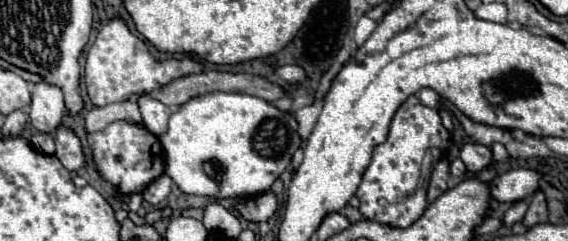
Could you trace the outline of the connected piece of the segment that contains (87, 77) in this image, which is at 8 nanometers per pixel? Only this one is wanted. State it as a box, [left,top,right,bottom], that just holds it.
[84,18,202,106]

